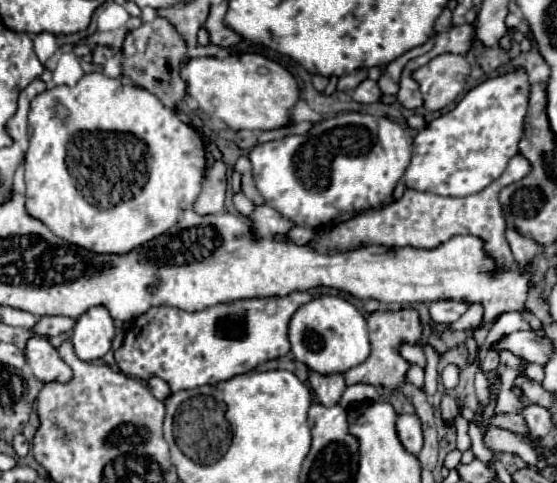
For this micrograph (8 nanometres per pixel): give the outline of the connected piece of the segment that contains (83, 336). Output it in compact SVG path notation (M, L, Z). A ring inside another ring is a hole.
M91 307L77 319L77 325L73 329L73 347L79 359L83 361L95 361L101 359L113 343L115 337L115 323L105 311L105 307Z

